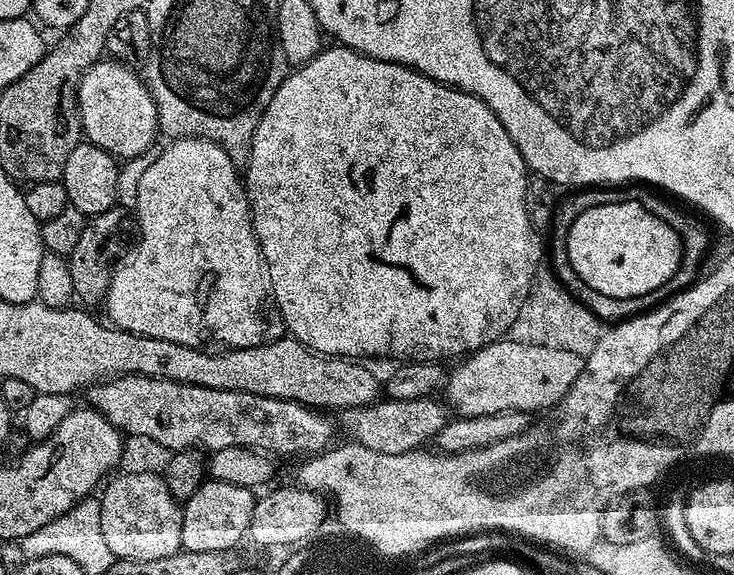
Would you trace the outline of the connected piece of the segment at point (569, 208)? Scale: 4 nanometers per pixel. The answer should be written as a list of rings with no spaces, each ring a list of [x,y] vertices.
[[[584,186],[579,190],[569,191],[572,193],[570,193],[565,200],[563,197],[563,199],[557,203],[556,213],[552,215],[552,226],[550,229],[550,237],[552,236],[552,260],[550,260],[550,267],[564,287],[566,287],[576,299],[580,300],[585,307],[589,308],[589,310],[603,322],[619,322],[621,320],[631,320],[633,316],[643,316],[645,312],[651,312],[653,308],[658,308],[661,304],[665,304],[666,301],[684,291],[684,289],[692,287],[701,275],[700,263],[703,262],[704,255],[708,252],[707,226],[709,227],[709,225],[705,223],[695,211],[685,210],[679,203],[673,202],[667,195],[661,194],[659,191],[653,190],[651,187],[640,186],[637,188],[640,189],[638,189],[637,192],[634,192],[635,199],[639,200],[642,206],[646,206],[646,210],[650,210],[656,216],[660,216],[662,222],[666,222],[676,231],[682,249],[678,270],[669,280],[667,280],[667,282],[665,282],[665,284],[658,286],[658,290],[650,290],[650,294],[631,296],[630,298],[614,298],[613,296],[603,296],[602,294],[598,294],[598,290],[586,286],[586,282],[582,282],[582,278],[578,278],[574,266],[570,266],[570,262],[568,261],[566,238],[568,237],[568,231],[574,222],[574,218],[578,218],[578,214],[582,214],[582,210],[590,210],[590,206],[602,206],[603,204],[610,204],[614,200],[629,199],[630,192],[627,192],[629,190],[627,187]]]

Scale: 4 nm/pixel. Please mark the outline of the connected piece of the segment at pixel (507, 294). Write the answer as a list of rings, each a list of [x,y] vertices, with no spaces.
[[[343,46],[325,47],[310,62],[299,65],[295,70],[289,71],[288,77],[278,86],[274,98],[270,98],[270,106],[266,108],[261,116],[260,127],[254,130],[252,140],[251,159],[242,172],[242,183],[244,193],[248,195],[248,206],[252,210],[252,225],[256,231],[256,241],[260,244],[260,252],[264,255],[264,267],[268,283],[270,285],[270,296],[275,307],[280,309],[280,316],[284,319],[285,329],[290,333],[291,339],[307,344],[314,352],[321,352],[324,356],[333,354],[379,354],[391,358],[396,362],[444,362],[447,356],[463,358],[488,344],[501,339],[511,330],[512,323],[518,317],[522,304],[526,301],[527,291],[530,290],[530,282],[534,272],[542,265],[540,258],[540,240],[536,228],[530,222],[530,214],[526,214],[526,190],[530,179],[530,169],[525,164],[518,146],[510,138],[506,126],[498,122],[494,110],[486,106],[477,96],[464,92],[460,88],[451,88],[449,84],[440,84],[437,80],[431,80],[421,72],[407,68],[394,62],[386,62],[380,58],[363,56],[352,48]]]

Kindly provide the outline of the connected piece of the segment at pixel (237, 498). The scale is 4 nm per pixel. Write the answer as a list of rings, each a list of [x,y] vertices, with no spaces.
[[[211,478],[205,479],[204,483],[190,494],[190,498],[183,501],[182,507],[182,548],[185,552],[201,552],[202,550],[226,550],[227,548],[236,548],[239,540],[242,541],[248,535],[250,518],[254,514],[254,506],[257,497],[253,489],[234,486],[230,482],[218,482]]]

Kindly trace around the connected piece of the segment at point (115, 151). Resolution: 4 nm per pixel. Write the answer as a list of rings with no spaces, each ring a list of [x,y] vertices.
[[[101,58],[84,71],[76,91],[82,136],[87,143],[117,158],[131,158],[149,151],[160,132],[158,110],[147,83],[135,67]]]

